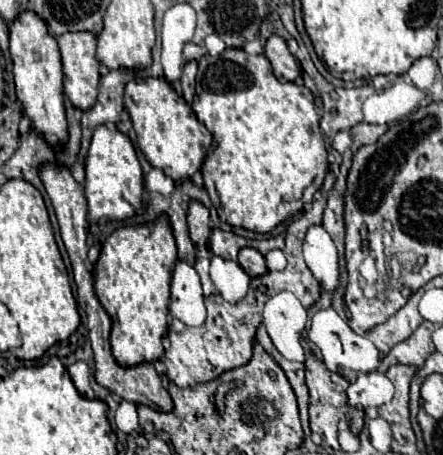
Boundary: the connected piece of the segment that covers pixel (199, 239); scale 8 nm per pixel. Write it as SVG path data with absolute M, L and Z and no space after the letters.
M191 202L187 224L189 224L189 232L191 232L193 244L195 246L205 246L209 242L209 232L211 232L209 210L203 204L199 204L199 202Z

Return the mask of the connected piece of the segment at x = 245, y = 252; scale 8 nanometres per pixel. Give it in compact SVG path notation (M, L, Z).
M243 248L239 252L239 264L241 268L253 278L253 276L263 276L267 272L267 266L265 266L265 258L253 250L253 248Z

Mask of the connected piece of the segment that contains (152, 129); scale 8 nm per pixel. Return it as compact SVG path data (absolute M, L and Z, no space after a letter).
M163 78L129 82L125 88L125 108L137 134L137 144L153 168L163 170L175 184L189 180L201 170L203 158L213 142L211 132L193 116L191 106L177 96L173 86Z

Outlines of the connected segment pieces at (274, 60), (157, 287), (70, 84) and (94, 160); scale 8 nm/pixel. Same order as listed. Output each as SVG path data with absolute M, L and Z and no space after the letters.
M271 36L265 44L265 56L273 66L273 74L281 82L295 82L301 76L301 68L297 66L297 58L289 52L287 42L281 36Z
M159 218L145 226L123 226L117 228L103 244L99 260L95 264L95 294L105 312L111 318L111 350L119 366L131 368L145 362L155 362L163 356L163 336L167 330L169 316L169 284L177 264L175 238L167 218Z
M67 32L57 38L65 72L65 96L79 110L89 110L97 100L99 62L95 58L95 34Z
M107 126L97 128L85 164L85 198L89 220L125 220L135 214L141 214L145 212L143 194L143 170L129 138L117 130L109 130Z

